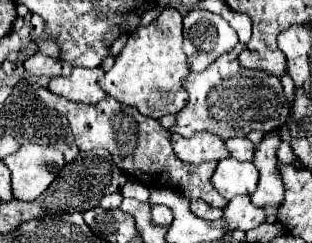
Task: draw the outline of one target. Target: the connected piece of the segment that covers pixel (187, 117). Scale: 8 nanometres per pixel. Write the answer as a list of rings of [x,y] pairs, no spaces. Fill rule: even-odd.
[[[239,42],[230,53],[222,55],[202,73],[190,73],[184,79],[184,87],[190,93],[188,105],[176,113],[176,125],[170,129],[172,133],[180,133],[182,137],[190,137],[198,131],[208,131],[218,135],[220,139],[230,137],[246,137],[250,131],[272,133],[278,131],[290,115],[290,101],[284,95],[280,79],[266,73],[244,69],[238,63],[238,53],[246,45]]]

